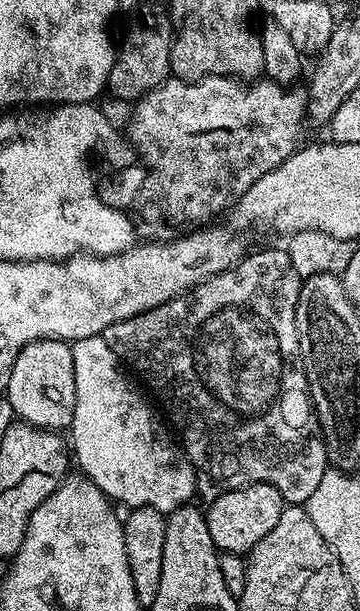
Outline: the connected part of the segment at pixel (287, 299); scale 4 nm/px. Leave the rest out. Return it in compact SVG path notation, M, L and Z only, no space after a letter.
M285 250L258 251L247 259L246 256L239 258L233 267L205 279L189 293L169 299L141 315L116 321L101 333L108 349L146 382L145 390L150 390L166 410L182 442L180 450L194 467L203 500L212 500L223 491L235 491L253 483L267 483L278 490L283 504L305 505L316 491L320 477L328 470L328 452L314 408L310 406L306 378L302 375L286 379L288 391L282 395L278 409L268 405L272 403L268 401L268 391L262 391L264 387L268 389L264 385L264 381L268 383L268 369L264 373L260 363L268 359L268 351L297 352L294 306L299 286L300 278L293 271Z

